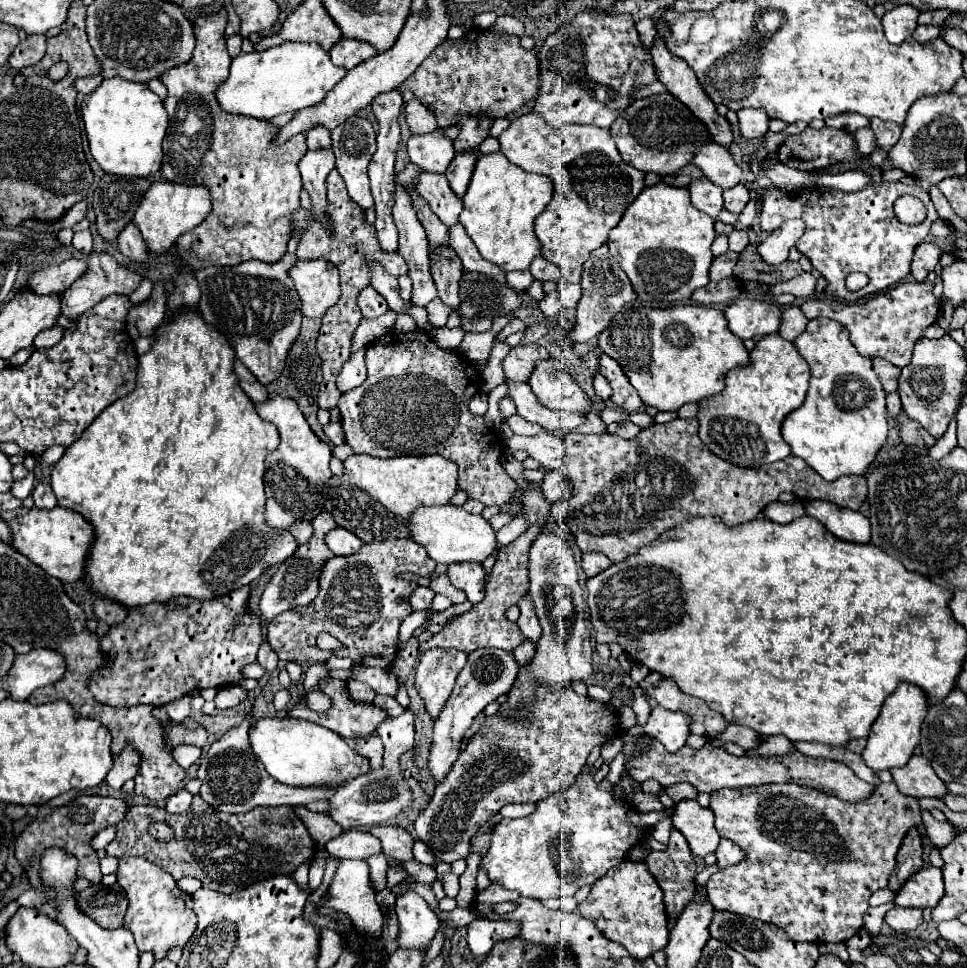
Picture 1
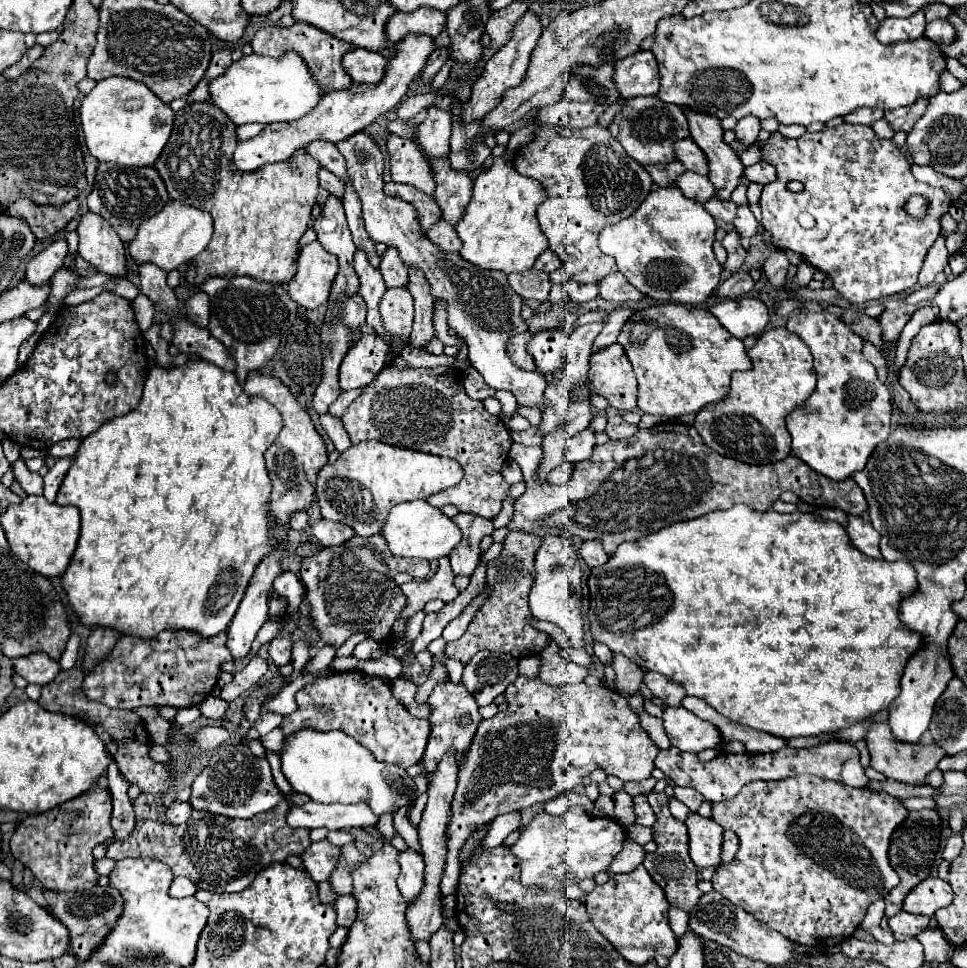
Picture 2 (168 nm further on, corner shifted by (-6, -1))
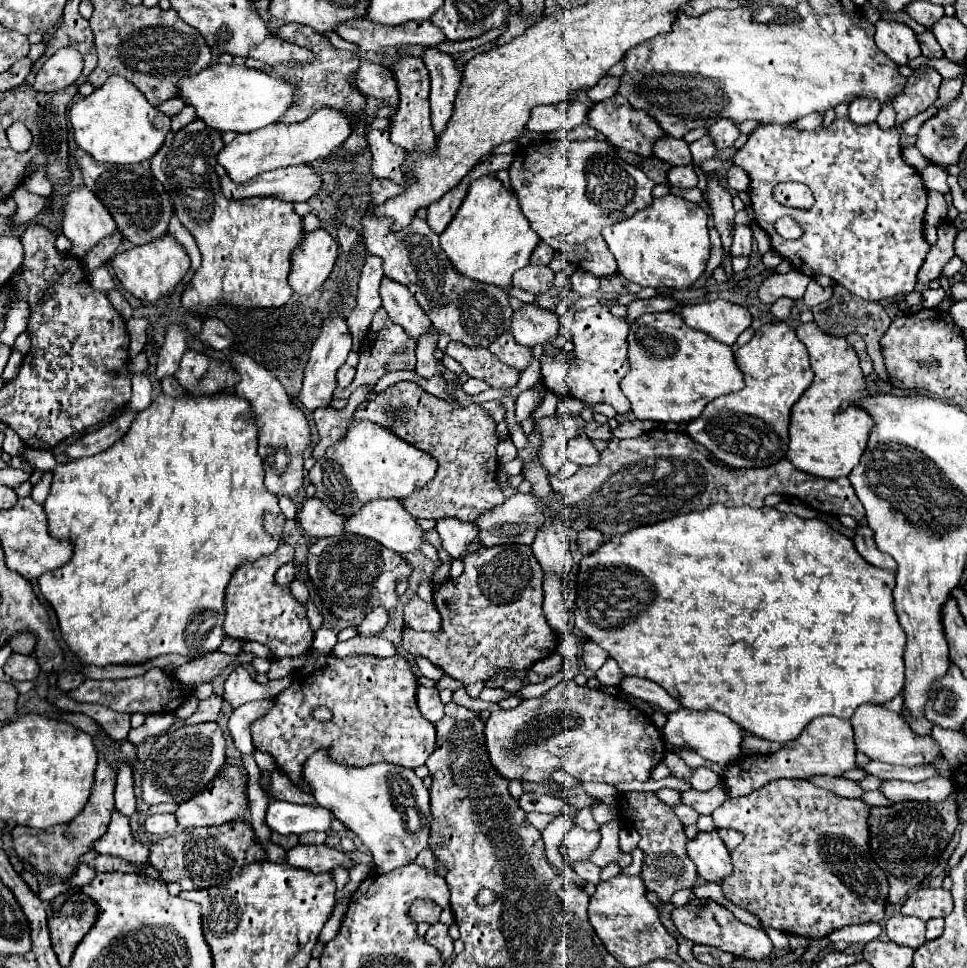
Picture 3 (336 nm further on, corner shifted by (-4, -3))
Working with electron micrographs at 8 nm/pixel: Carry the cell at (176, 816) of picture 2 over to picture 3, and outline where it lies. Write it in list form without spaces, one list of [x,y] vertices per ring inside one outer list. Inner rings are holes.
[[[156,814],[156,816],[146,818],[146,822],[144,822],[144,830],[148,834],[156,834],[156,836],[168,836],[176,828],[178,828],[178,824],[176,824],[174,814]]]

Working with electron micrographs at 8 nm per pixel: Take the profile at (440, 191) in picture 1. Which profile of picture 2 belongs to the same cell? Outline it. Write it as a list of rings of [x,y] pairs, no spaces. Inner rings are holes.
[[[392,134],[388,138],[388,152],[390,152],[390,172],[394,182],[410,184],[416,190],[434,196],[434,172],[430,172],[428,158],[418,152],[418,146],[412,140],[400,138]]]

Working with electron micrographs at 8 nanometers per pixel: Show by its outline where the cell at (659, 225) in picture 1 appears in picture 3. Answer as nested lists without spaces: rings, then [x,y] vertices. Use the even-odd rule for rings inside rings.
[[[666,194],[664,198],[656,198],[648,208],[636,212],[632,218],[612,224],[604,228],[604,240],[614,254],[618,262],[618,272],[628,278],[634,284],[640,286],[650,286],[650,288],[660,288],[660,286],[670,286],[676,290],[684,290],[690,284],[694,284],[706,270],[706,262],[710,256],[710,240],[708,240],[708,216],[706,212],[694,204],[688,202],[680,196]]]

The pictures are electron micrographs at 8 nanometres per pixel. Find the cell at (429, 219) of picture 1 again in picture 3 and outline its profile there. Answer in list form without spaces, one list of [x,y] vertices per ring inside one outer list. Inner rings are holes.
[[[372,180],[370,182],[370,198],[374,204],[384,204],[388,198],[396,196],[402,192],[402,186],[396,182],[388,182],[388,180]]]

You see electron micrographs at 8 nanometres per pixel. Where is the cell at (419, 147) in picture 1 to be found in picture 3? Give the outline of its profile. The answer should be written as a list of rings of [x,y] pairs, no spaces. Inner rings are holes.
[[[424,48],[422,60],[424,60],[424,64],[430,72],[430,80],[432,80],[432,90],[430,90],[432,126],[434,126],[434,132],[440,134],[440,132],[444,132],[444,128],[452,116],[454,98],[456,98],[456,90],[460,86],[462,72],[458,70],[452,54],[440,52],[438,48]]]

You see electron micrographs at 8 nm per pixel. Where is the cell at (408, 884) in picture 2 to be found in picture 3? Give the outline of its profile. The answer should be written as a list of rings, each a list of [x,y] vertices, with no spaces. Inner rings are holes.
[[[318,750],[304,764],[304,778],[312,786],[312,796],[316,802],[328,810],[334,810],[336,820],[354,832],[372,852],[378,868],[406,866],[428,846],[432,822],[430,792],[414,770],[394,764],[352,768],[332,762],[326,750]]]

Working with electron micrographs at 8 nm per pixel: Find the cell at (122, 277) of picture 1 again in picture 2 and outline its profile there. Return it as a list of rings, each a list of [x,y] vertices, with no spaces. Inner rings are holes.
[[[88,212],[78,224],[78,252],[96,268],[98,274],[110,274],[112,278],[126,278],[126,254],[124,244],[116,230],[102,220],[102,216]]]

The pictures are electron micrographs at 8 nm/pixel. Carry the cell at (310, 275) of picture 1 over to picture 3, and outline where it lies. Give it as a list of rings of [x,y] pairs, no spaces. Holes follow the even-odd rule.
[[[318,228],[304,232],[300,246],[292,252],[292,266],[288,282],[296,294],[310,296],[334,268],[338,258],[338,242],[330,232]]]

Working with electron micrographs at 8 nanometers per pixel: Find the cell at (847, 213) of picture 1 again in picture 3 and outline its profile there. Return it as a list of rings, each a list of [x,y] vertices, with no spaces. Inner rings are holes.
[[[848,114],[842,118],[834,118],[828,128],[816,130],[800,130],[796,124],[792,126],[756,126],[756,130],[748,136],[746,144],[736,150],[732,162],[746,170],[750,178],[750,204],[754,210],[756,224],[770,236],[772,248],[786,260],[794,264],[802,274],[828,276],[836,284],[842,284],[852,294],[868,300],[880,302],[884,298],[892,298],[896,294],[906,294],[916,288],[916,274],[928,254],[928,242],[924,240],[924,212],[928,192],[922,184],[922,178],[916,168],[908,166],[900,154],[900,130],[880,128],[876,122],[868,126],[856,126]],[[780,182],[800,182],[806,184],[816,204],[808,210],[794,210],[780,206],[772,198],[772,190]],[[782,216],[794,218],[802,228],[804,236],[800,240],[784,240],[776,230],[774,222]]]

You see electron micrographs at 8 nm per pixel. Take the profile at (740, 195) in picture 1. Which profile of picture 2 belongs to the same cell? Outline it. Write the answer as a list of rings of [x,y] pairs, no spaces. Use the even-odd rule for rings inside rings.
[[[744,204],[744,206],[738,206],[738,214],[736,214],[736,220],[734,220],[734,226],[738,230],[740,236],[754,236],[756,230],[758,230],[758,222],[754,218],[754,214],[750,212],[750,206]]]

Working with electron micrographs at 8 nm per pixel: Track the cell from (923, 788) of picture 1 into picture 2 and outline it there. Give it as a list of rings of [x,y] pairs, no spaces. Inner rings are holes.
[[[874,724],[868,734],[866,734],[866,742],[868,742],[868,750],[870,750],[870,766],[878,772],[882,772],[886,778],[904,782],[904,784],[912,784],[912,786],[922,786],[926,782],[926,776],[938,768],[938,762],[946,756],[946,752],[942,752],[940,746],[936,744],[928,744],[928,746],[920,746],[920,744],[904,744],[892,738],[888,724]]]

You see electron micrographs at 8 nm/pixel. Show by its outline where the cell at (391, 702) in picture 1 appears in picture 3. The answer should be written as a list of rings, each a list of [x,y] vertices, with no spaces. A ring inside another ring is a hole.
[[[418,688],[418,708],[422,712],[422,716],[430,722],[438,722],[444,716],[444,704],[438,698],[438,690],[436,688]]]

